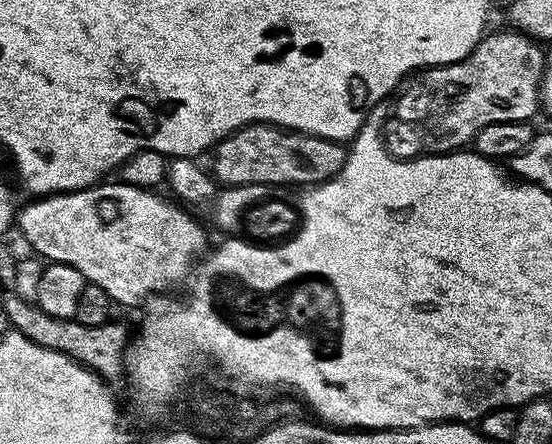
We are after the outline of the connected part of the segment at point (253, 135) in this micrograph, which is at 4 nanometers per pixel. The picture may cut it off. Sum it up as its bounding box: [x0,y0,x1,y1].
[228,124,348,186]

